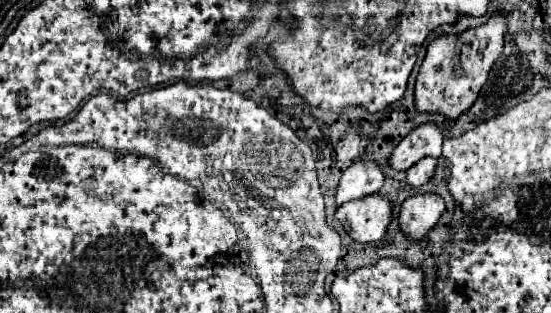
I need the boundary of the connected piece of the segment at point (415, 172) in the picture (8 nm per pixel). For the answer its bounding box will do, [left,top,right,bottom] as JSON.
[407,157,437,187]

